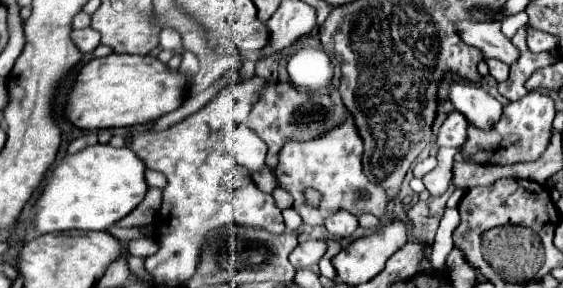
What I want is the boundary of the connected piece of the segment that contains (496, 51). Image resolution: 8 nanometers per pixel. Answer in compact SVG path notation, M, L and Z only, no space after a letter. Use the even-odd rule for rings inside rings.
M460 21L458 33L462 41L470 43L472 47L478 47L484 57L496 57L508 65L518 59L518 47L514 47L510 39L500 31L500 21L494 21L492 25Z

